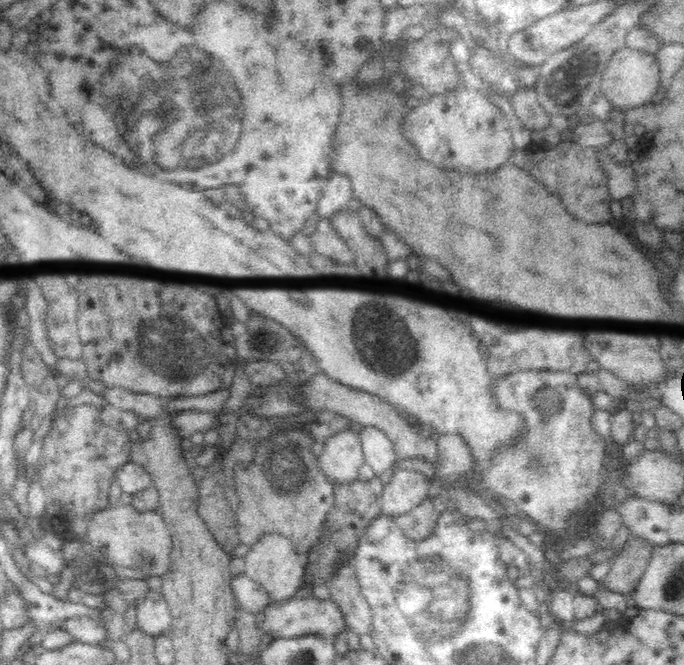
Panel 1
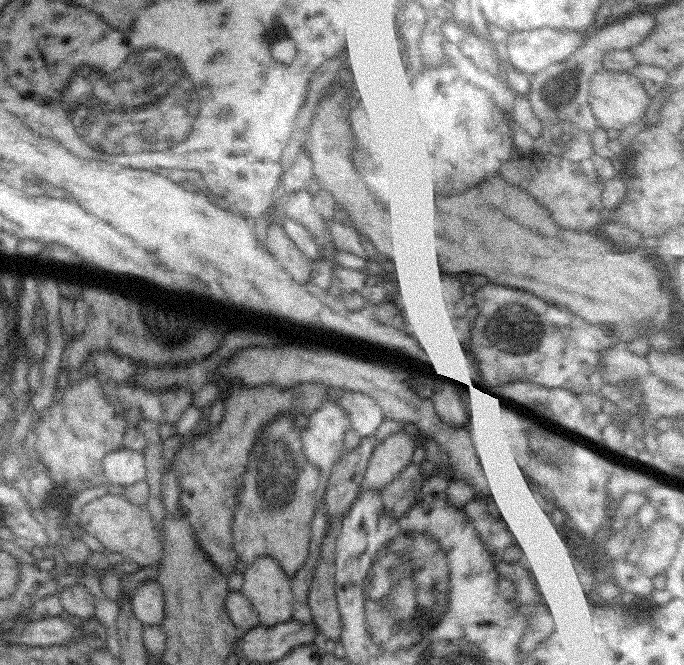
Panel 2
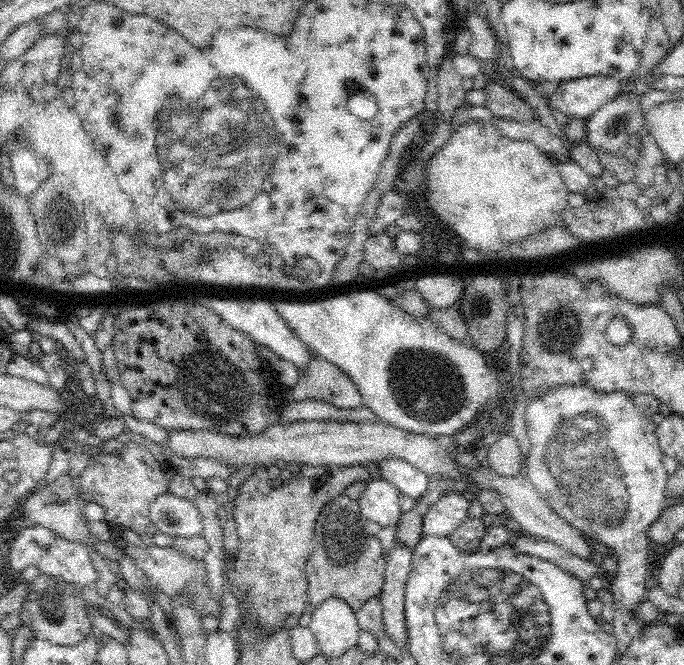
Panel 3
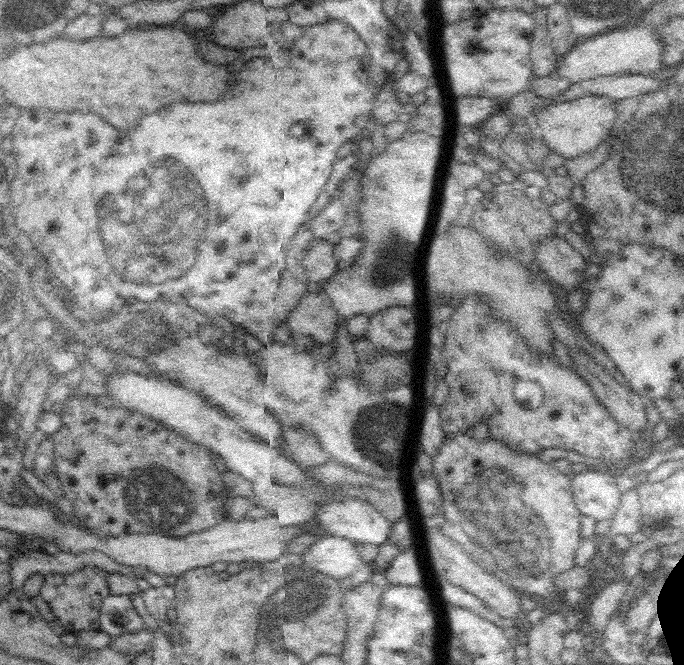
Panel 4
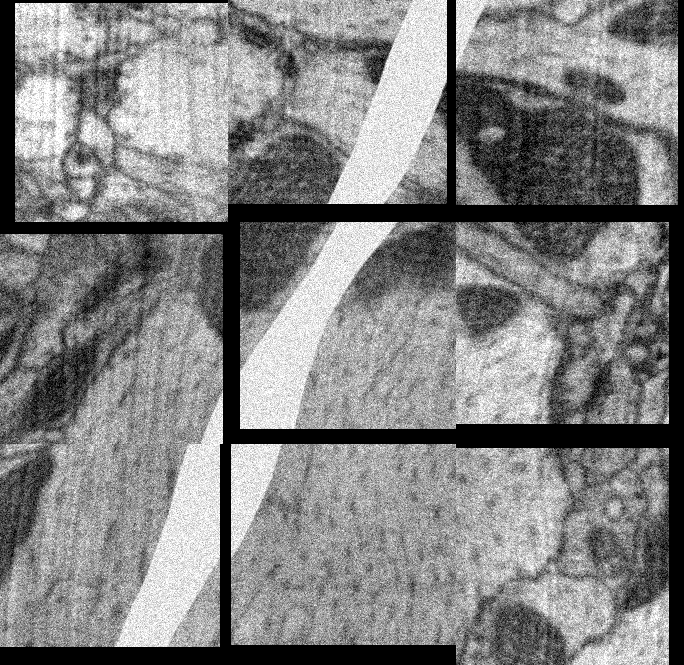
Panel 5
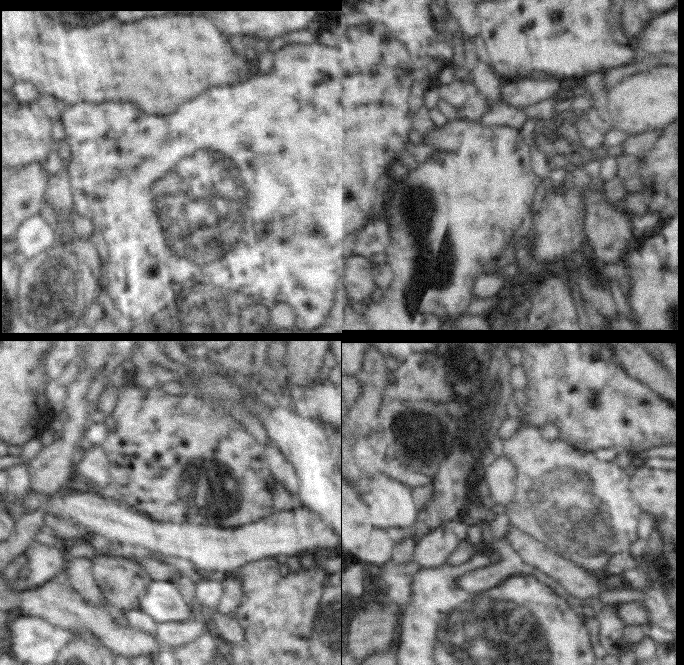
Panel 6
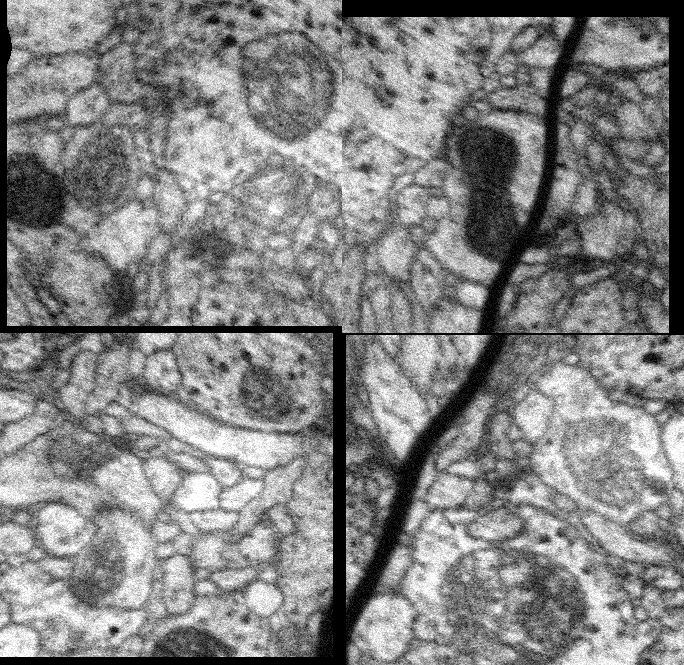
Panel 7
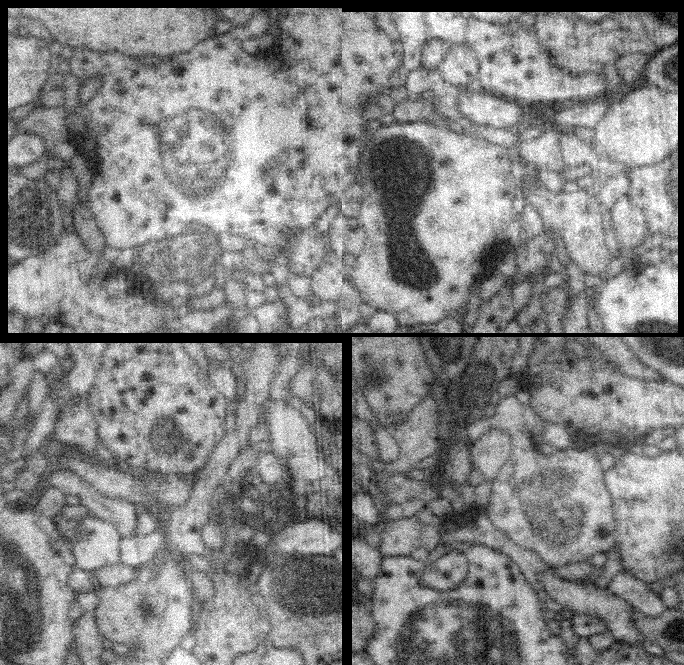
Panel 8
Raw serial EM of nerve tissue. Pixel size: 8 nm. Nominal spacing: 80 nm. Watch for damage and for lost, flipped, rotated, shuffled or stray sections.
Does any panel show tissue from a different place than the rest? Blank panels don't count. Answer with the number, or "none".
5

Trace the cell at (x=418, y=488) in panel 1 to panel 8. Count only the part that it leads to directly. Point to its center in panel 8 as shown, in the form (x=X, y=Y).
(x=402, y=536)

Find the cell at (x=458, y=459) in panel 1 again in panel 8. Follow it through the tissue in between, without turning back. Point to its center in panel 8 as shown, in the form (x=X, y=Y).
(x=489, y=453)

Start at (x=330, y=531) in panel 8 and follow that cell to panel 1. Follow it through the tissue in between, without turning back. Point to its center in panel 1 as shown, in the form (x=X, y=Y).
(x=340, y=461)

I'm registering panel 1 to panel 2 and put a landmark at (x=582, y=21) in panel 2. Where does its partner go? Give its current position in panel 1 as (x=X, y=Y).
(x=596, y=4)

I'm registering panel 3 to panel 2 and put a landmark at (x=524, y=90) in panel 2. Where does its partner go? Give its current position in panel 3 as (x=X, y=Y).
(x=578, y=133)

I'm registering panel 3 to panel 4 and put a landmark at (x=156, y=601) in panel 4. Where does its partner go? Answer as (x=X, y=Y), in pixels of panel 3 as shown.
(x=210, y=506)

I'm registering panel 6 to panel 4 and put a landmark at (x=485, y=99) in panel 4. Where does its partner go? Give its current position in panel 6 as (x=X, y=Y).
(x=565, y=70)

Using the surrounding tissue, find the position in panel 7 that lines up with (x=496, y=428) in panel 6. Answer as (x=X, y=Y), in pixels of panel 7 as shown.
(x=531, y=368)

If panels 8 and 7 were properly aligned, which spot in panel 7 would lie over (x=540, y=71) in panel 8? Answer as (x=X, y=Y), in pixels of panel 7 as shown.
(x=593, y=41)

